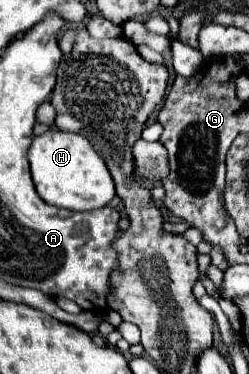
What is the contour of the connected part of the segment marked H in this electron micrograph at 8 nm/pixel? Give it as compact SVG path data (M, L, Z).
M51 128L49 132L35 136L29 148L29 162L37 194L51 206L67 210L95 210L107 206L115 196L115 182L109 168L99 158L91 142L81 134Z

